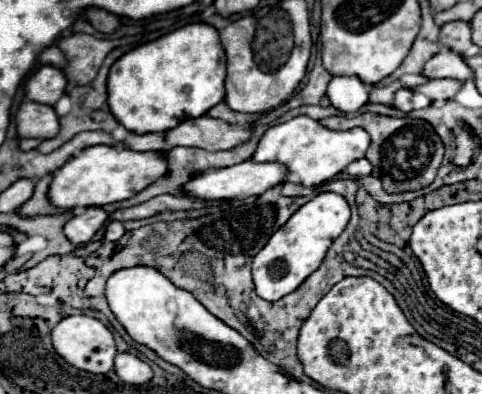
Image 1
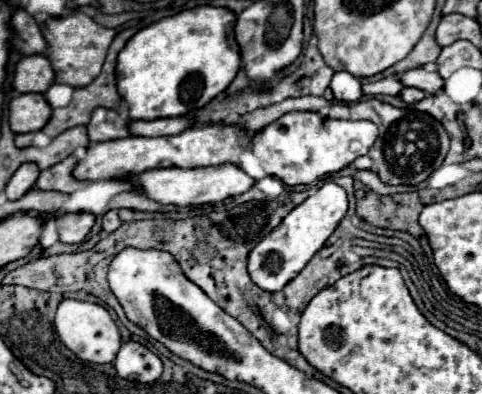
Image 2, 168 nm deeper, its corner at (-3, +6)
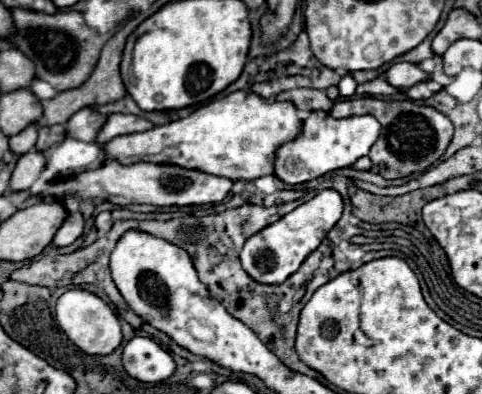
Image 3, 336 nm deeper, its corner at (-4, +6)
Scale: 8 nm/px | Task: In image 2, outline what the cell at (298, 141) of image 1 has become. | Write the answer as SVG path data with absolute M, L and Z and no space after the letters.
M288 112L280 120L268 124L262 132L258 132L252 140L252 152L258 158L262 170L270 176L280 178L284 184L314 184L316 180L324 178L326 174L334 174L354 162L358 156L368 154L370 146L378 138L376 124L368 120L332 120L324 118L318 112Z

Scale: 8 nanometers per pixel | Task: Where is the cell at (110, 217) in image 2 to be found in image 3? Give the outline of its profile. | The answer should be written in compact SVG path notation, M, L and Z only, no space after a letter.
M101 212L101 214L97 214L97 218L95 218L95 228L99 230L101 236L103 236L105 232L111 230L111 224L113 224L113 220L111 220L111 212Z

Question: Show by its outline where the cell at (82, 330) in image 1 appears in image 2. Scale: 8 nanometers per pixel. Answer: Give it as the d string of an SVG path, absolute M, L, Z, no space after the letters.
M62 300L58 310L56 310L54 326L56 326L56 332L62 340L62 344L68 350L72 350L84 362L108 364L116 358L116 352L120 350L120 344L122 344L118 326L114 324L108 310L102 308L100 304L78 302L78 300Z

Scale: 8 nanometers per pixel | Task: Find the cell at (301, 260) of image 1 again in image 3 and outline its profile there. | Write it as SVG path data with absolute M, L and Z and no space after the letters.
M323 190L309 202L301 204L293 212L285 214L275 224L265 226L251 238L247 238L243 250L241 250L241 264L243 270L261 284L281 284L285 282L293 272L299 270L301 262L323 242L327 232L337 224L343 212L343 200L337 190Z

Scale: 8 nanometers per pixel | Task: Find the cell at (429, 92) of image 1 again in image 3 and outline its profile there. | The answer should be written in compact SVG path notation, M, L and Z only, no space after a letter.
M397 62L397 64L393 64L385 72L385 76L387 76L387 82L391 86L401 88L401 90L407 90L407 88L411 88L417 82L429 80L429 74L425 74L417 64L411 64L411 62Z

